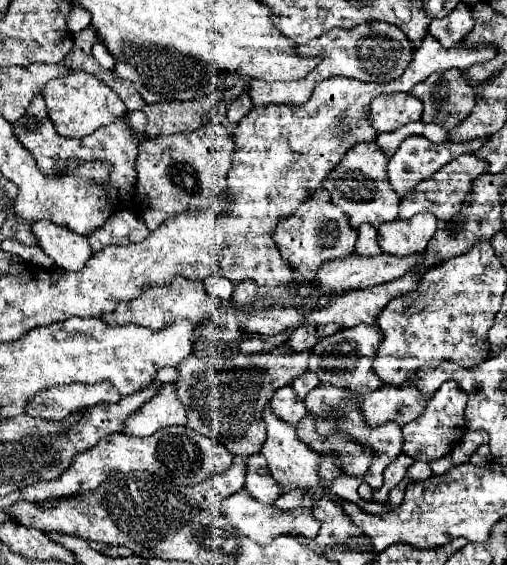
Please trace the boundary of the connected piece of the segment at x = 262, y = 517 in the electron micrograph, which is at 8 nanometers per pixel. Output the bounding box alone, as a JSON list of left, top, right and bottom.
[223,488,321,544]

